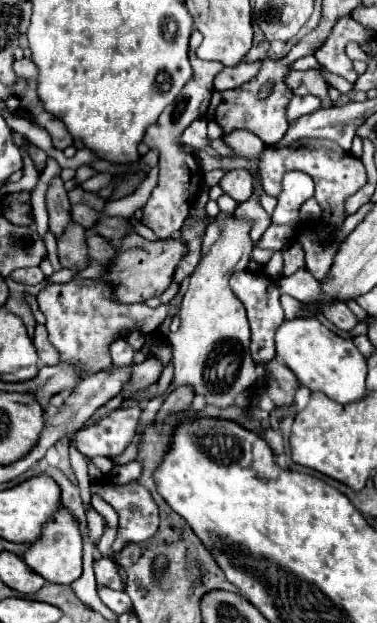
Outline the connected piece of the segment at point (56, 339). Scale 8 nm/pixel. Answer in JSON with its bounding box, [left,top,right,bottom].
[37,278,169,372]

